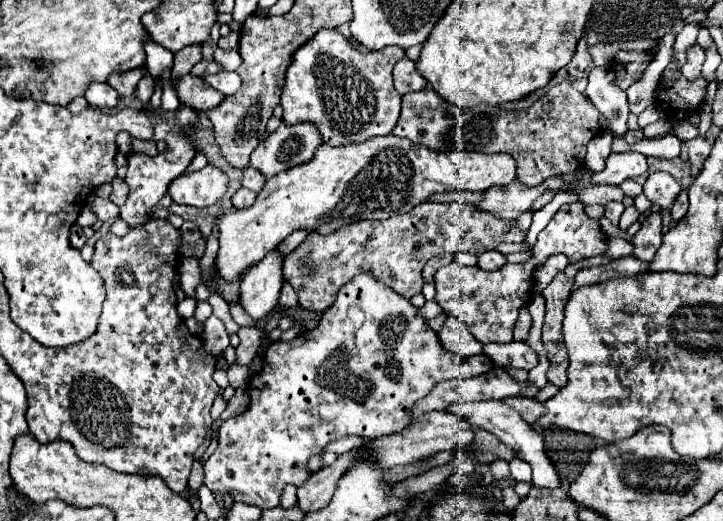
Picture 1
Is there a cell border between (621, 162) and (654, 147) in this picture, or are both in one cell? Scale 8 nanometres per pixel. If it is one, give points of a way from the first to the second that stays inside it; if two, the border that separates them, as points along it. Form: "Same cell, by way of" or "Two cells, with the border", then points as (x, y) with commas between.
Two cells, with the border (626, 151), (636, 151), (637, 153), (642, 153), (642, 155), (645, 155), (649, 160)

